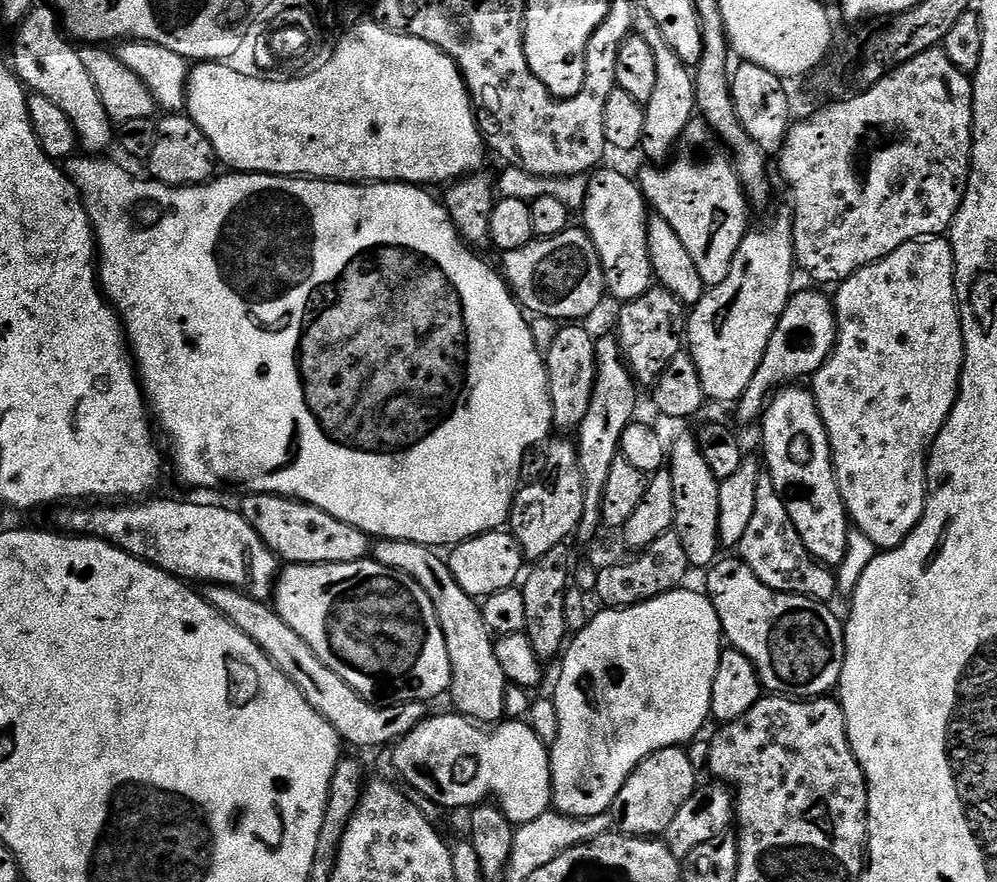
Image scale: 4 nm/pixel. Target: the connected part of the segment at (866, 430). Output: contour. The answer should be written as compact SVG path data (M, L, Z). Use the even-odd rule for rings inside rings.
M925 238L911 240L908 244L898 246L894 254L858 270L850 278L841 280L834 292L834 307L836 309L836 345L830 354L828 364L836 364L836 372L840 376L848 376L844 384L852 388L852 392L823 392L820 388L811 389L812 397L820 411L822 422L826 426L826 434L832 451L832 465L836 471L836 481L842 494L844 509L848 512L848 519L854 525L855 531L866 534L870 542L878 550L896 548L918 526L924 513L924 503L928 501L928 454L932 450L932 443L938 438L944 420L950 418L951 403L960 393L960 375L964 369L964 335L960 325L960 305L956 302L956 263L952 253L952 245L944 238ZM925 396L928 400L945 400L941 408L923 408L916 404Z

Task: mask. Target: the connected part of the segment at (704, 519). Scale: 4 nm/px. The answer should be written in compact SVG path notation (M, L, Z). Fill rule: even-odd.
M684 436L670 448L670 471L674 482L674 506L676 523L674 531L682 538L686 558L693 569L707 570L716 563L722 552L718 534L718 490L720 481L710 470L697 441ZM672 464L672 465L671 465ZM720 552L720 553L719 553Z

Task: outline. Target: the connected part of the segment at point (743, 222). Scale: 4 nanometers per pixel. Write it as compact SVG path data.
M694 118L676 141L674 155L663 166L648 166L638 175L640 191L651 211L670 222L682 246L694 258L698 274L708 288L726 282L734 254L749 231L750 205L744 197L732 158L716 131L702 118Z

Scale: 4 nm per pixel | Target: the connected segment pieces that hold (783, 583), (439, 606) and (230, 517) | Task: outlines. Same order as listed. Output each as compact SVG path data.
M761 474L758 478L758 494L754 501L754 514L750 517L750 527L747 528L746 534L742 534L738 556L739 559L748 563L750 570L754 570L754 574L758 574L761 582L776 592L787 592L791 597L809 596L811 600L821 602L831 601L831 596L837 595L836 572L831 567L815 560L810 554L810 550L806 550L806 546L802 546L802 538L798 538L798 530L794 530L794 526L786 514L786 506L782 506L782 498L778 498L778 494L774 490L774 482L766 474Z
M380 538L375 541L370 556L382 566L414 578L414 582L418 582L418 586L426 590L426 598L430 598L434 614L438 614L438 622L446 638L446 654L450 654L450 697L452 696L452 704L456 707L453 709L481 726L495 726L505 719L504 703L506 690L510 686L506 674L502 674L502 665L498 662L496 640L482 618L477 597L466 594L466 590L458 586L447 559L436 552L439 551L427 544Z
M152 499L64 506L59 509L61 512L56 520L65 533L104 540L179 580L200 586L225 584L246 589L248 596L255 600L268 602L273 599L278 557L269 550L266 542L262 542L262 538L258 538L258 530L246 522L240 511L235 507L219 508L216 504L183 504L180 500Z

